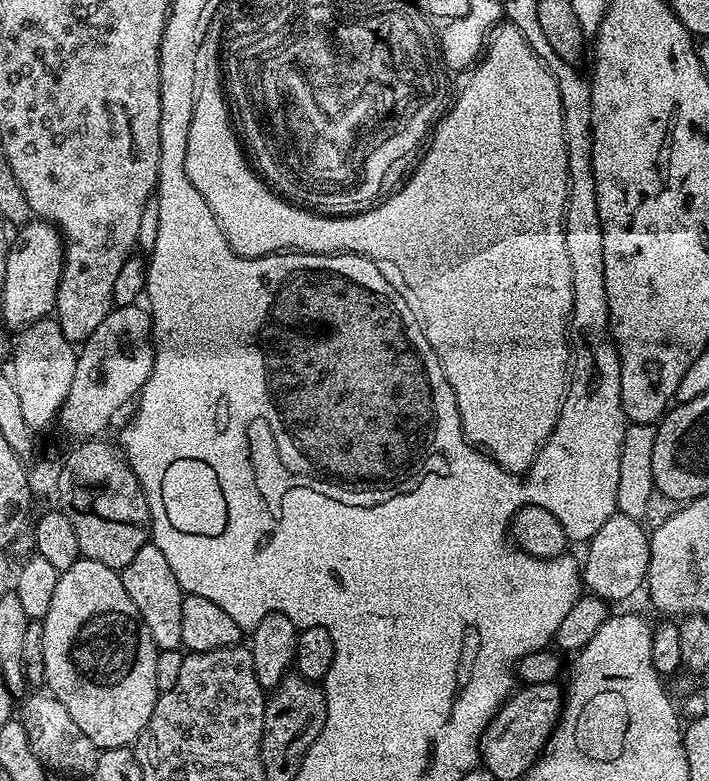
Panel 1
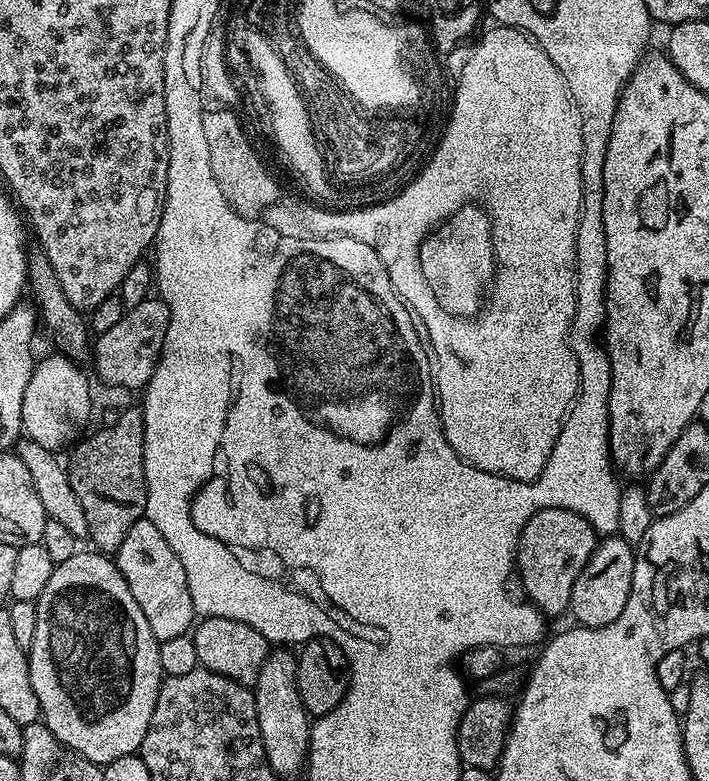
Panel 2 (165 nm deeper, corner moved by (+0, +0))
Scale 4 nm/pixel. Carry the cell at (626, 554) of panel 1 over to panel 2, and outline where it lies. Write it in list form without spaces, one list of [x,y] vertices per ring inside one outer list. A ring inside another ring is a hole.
[[[617,534],[603,537],[597,543],[594,554],[574,582],[571,591],[569,613],[581,627],[601,628],[621,616],[630,594],[630,586],[633,585],[635,565],[635,549],[622,536]]]

